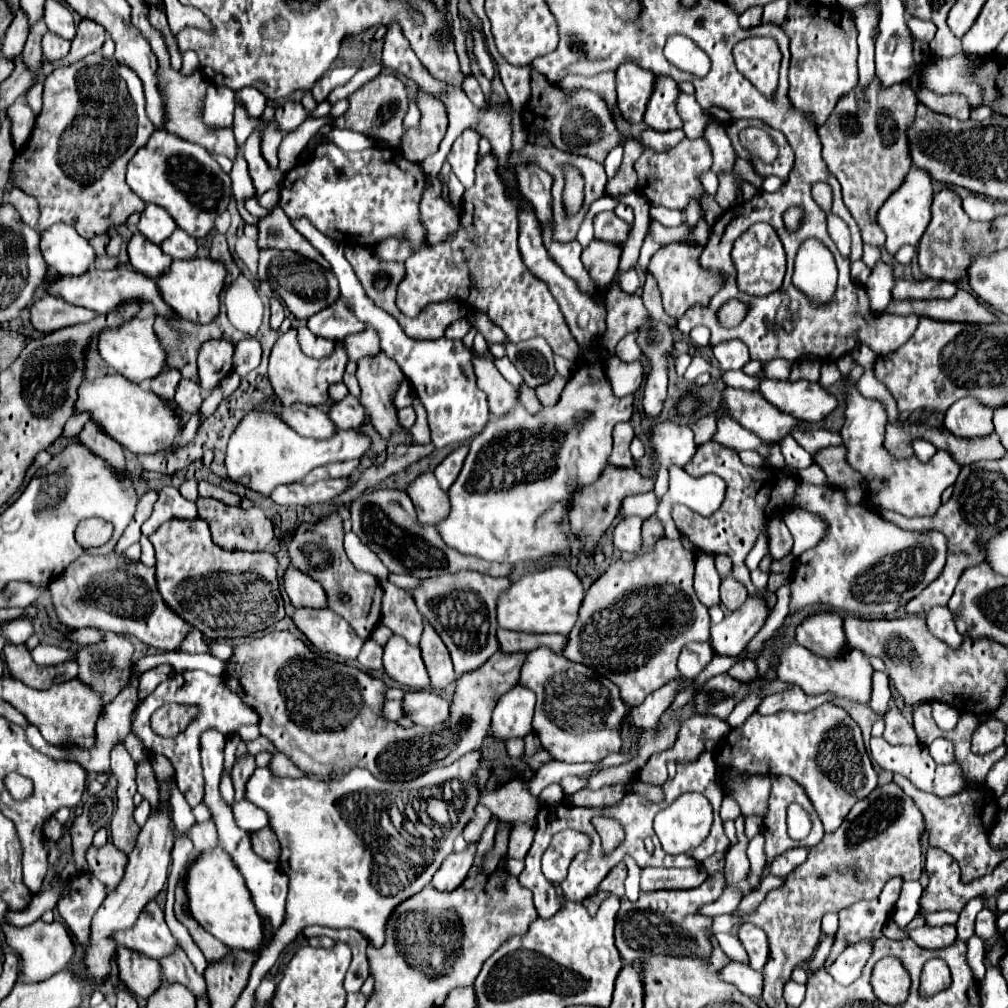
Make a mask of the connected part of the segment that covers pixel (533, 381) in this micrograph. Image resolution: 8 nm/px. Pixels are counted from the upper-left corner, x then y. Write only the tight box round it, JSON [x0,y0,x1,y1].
[505,337,555,387]

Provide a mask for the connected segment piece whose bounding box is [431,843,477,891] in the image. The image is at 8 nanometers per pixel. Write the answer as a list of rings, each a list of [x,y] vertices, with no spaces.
[[[469,843],[465,851],[451,853],[449,857],[445,857],[441,869],[433,875],[433,881],[431,881],[433,887],[439,889],[439,891],[453,891],[453,889],[457,889],[463,883],[463,879],[469,873],[469,869],[471,869],[475,851],[477,851],[477,845]]]

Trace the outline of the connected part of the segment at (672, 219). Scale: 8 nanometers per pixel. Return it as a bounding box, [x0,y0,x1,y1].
[649,203,685,227]

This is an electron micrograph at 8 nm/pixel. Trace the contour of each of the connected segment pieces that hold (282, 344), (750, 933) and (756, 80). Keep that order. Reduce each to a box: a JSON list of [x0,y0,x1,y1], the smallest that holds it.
[[269,329,347,405],[739,923,769,971],[733,37,781,95]]

